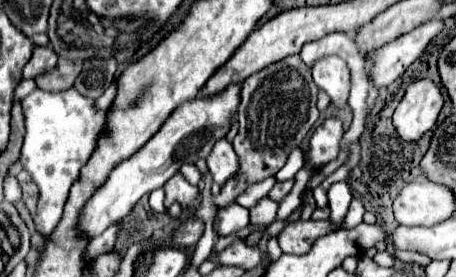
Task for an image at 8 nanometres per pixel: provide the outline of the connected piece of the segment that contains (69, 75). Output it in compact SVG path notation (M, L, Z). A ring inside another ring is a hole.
M61 58L61 60L57 62L57 68L55 68L53 72L35 78L37 88L43 88L43 90L47 90L47 92L69 90L69 88L73 88L75 78L79 76L79 70L81 70L81 66L79 66L77 62L71 62L71 60Z

